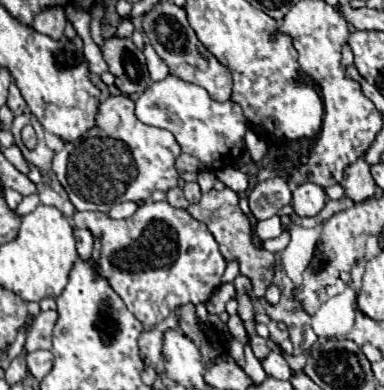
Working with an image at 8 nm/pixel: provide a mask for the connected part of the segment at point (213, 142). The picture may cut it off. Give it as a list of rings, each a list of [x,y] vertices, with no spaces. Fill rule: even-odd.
[[[166,76],[160,82],[152,82],[136,100],[136,116],[156,128],[170,130],[176,136],[182,152],[198,158],[208,170],[220,170],[230,166],[244,152],[244,132],[246,120],[242,108],[230,102],[216,102],[210,94],[190,82],[180,80],[178,76]]]

